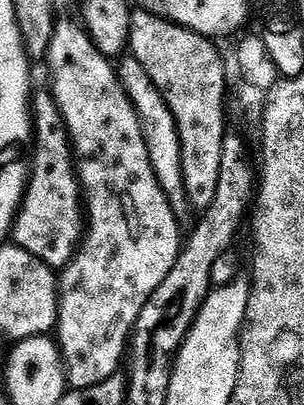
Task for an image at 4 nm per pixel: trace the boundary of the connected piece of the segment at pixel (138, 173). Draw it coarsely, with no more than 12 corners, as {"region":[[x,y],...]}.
{"region":[[47,50],[85,234],[55,325],[68,384],[120,370],[181,250],[112,60]]}

